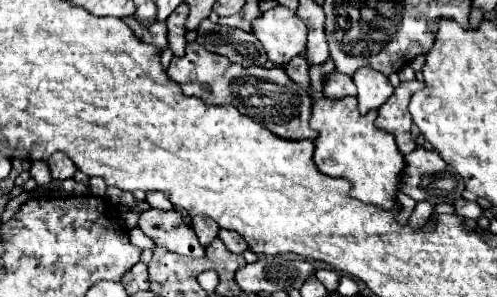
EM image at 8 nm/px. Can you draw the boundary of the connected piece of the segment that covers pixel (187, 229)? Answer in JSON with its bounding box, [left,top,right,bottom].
[138,208,204,258]

